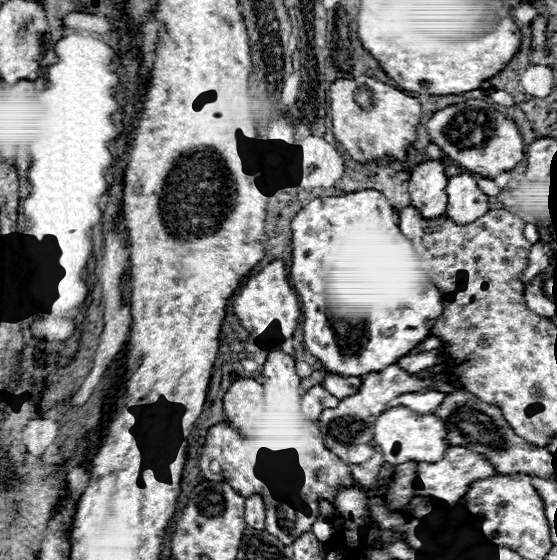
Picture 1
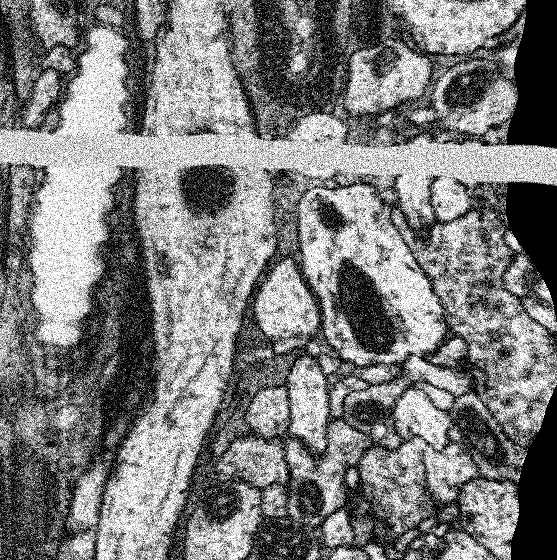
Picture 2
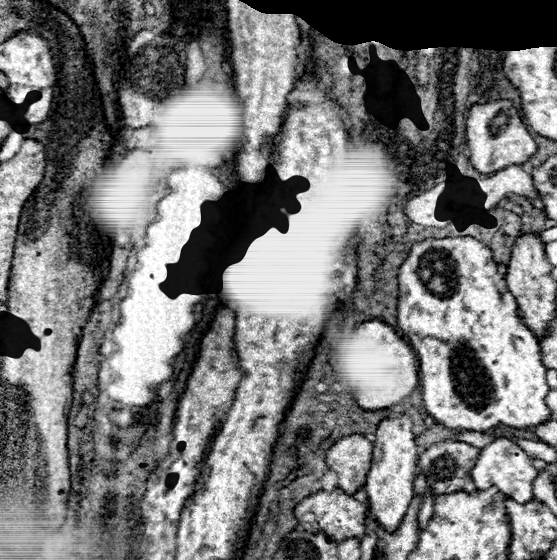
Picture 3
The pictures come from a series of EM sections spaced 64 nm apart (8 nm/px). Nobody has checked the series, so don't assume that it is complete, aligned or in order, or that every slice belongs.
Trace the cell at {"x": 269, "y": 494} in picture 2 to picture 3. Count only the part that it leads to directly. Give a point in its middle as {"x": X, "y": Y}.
{"x": 349, "y": 552}

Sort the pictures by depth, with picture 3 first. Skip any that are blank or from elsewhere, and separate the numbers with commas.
3, 2, 1

